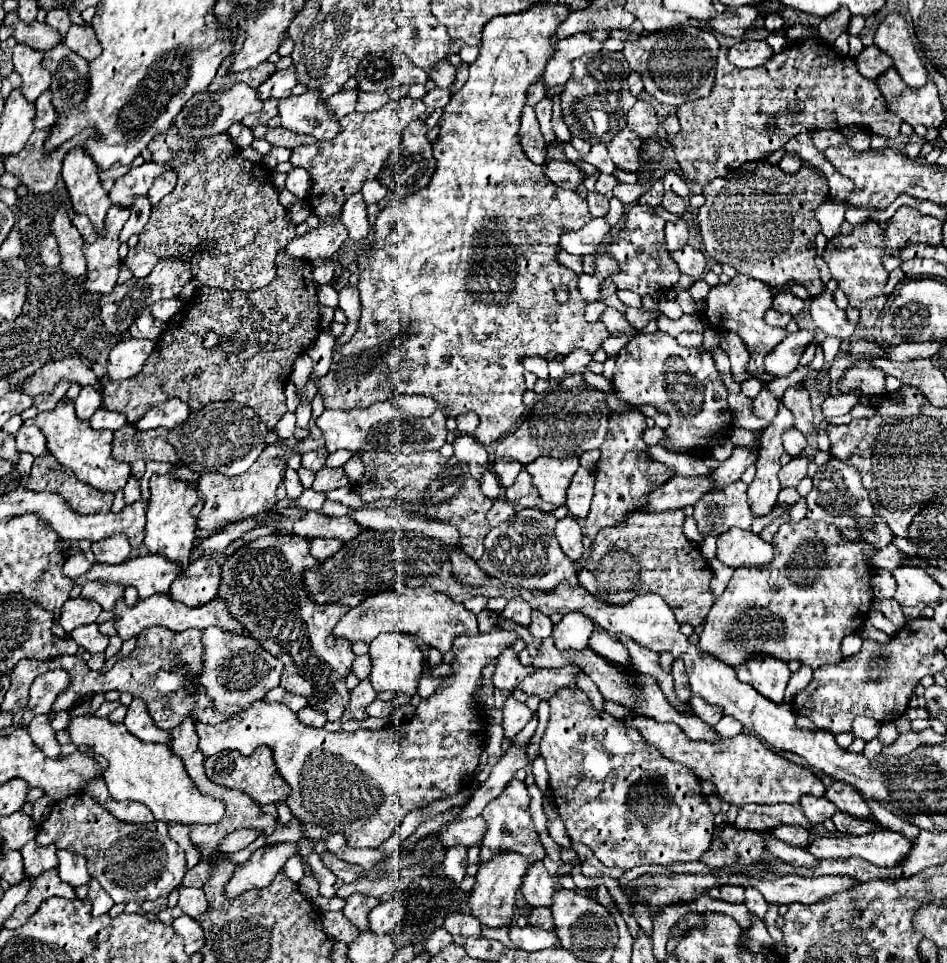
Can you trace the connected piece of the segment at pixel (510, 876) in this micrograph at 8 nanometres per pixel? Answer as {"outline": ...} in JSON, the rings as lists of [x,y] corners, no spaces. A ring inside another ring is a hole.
{"outline":[[[501,852],[493,856],[491,862],[479,866],[479,872],[475,876],[477,884],[469,898],[469,908],[471,908],[471,914],[483,926],[503,928],[511,924],[511,918],[515,912],[515,894],[523,882],[525,870],[527,870],[527,860],[523,860],[523,856],[515,856],[515,852]]]}

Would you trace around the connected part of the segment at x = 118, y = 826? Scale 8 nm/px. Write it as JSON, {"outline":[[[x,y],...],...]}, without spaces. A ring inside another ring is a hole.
{"outline":[[[75,794],[67,800],[55,802],[49,818],[37,828],[37,844],[55,844],[59,850],[83,854],[89,860],[91,874],[101,882],[115,902],[145,902],[169,896],[171,890],[181,886],[187,870],[183,850],[169,838],[167,824],[125,824],[115,820],[97,800],[87,794]]]}

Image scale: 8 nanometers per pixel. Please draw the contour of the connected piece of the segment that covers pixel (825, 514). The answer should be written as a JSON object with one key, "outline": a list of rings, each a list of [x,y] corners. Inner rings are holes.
{"outline":[[[831,458],[829,464],[821,466],[817,474],[813,476],[813,490],[807,496],[807,518],[811,520],[823,520],[827,524],[835,524],[837,528],[851,528],[857,530],[865,542],[873,544],[875,548],[885,548],[893,542],[895,534],[887,526],[887,522],[877,516],[869,492],[861,484],[861,476],[855,468],[849,464],[843,464],[841,460]]]}

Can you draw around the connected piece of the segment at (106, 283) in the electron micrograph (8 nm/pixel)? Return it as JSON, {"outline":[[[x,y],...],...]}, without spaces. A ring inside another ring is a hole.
{"outline":[[[115,208],[107,212],[105,236],[99,236],[93,244],[83,244],[83,254],[87,258],[87,274],[83,286],[91,294],[109,294],[117,284],[119,272],[119,232],[129,218],[127,208]]]}

